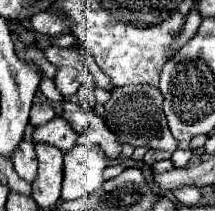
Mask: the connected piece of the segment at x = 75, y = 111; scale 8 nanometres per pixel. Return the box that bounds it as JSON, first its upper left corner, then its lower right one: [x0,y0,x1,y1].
[61,99,121,159]

